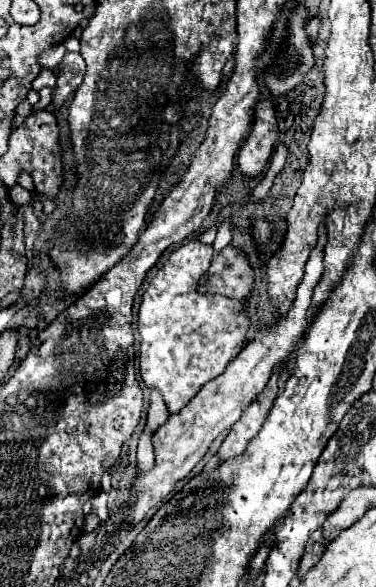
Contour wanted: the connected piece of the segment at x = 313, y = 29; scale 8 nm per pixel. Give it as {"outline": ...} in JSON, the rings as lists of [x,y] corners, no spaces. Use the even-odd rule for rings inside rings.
{"outline":[[[311,16],[311,20],[309,20],[309,22],[307,22],[307,26],[305,26],[305,32],[307,32],[307,36],[309,36],[311,48],[315,48],[315,46],[317,46],[319,30],[321,30],[321,18],[319,18],[319,16]]]}

